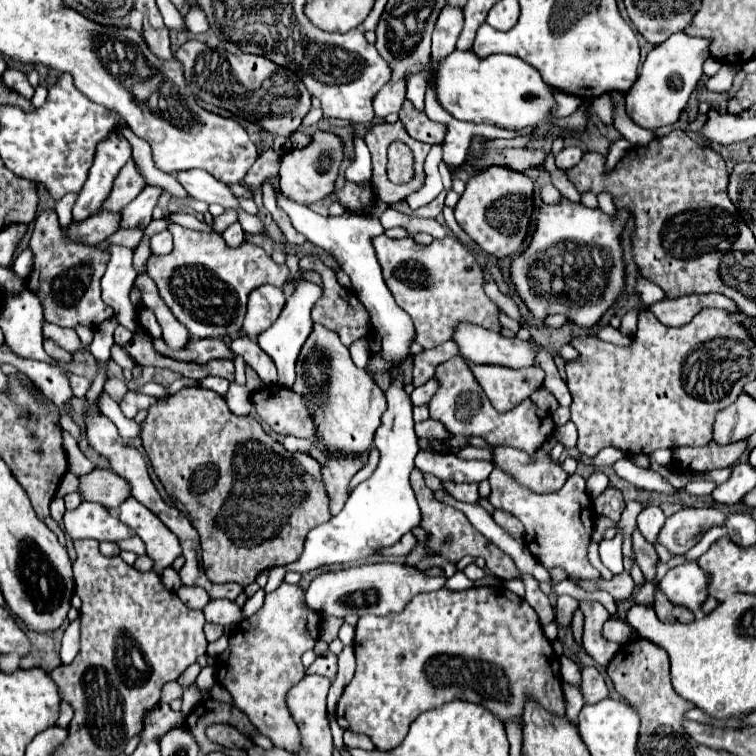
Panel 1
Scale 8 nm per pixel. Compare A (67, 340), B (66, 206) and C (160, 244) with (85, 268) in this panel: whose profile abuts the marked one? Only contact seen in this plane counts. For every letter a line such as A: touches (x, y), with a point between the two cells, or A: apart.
A: touches (59, 326)
B: touches (58, 220)
C: apart

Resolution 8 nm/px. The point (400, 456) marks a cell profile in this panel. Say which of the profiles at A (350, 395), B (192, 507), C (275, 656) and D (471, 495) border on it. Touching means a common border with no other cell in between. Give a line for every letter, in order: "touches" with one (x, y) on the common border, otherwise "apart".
A: touches (380, 419)
B: touches (303, 546)
C: touches (275, 587)
D: apart

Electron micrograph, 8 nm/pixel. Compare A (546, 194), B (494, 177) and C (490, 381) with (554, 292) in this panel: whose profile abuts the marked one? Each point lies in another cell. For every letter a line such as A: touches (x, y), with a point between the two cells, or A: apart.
A: touches (553, 204)
B: touches (533, 217)
C: apart

